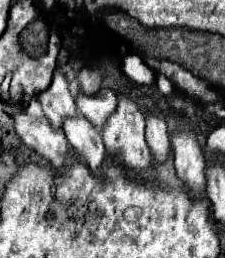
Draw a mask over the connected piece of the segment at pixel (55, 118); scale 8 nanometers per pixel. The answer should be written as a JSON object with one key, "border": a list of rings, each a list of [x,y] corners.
{"border":[[[60,72],[54,74],[50,88],[38,94],[38,100],[42,104],[48,122],[58,128],[62,128],[62,118],[74,118],[76,114],[74,96],[70,94],[68,82]]]}

